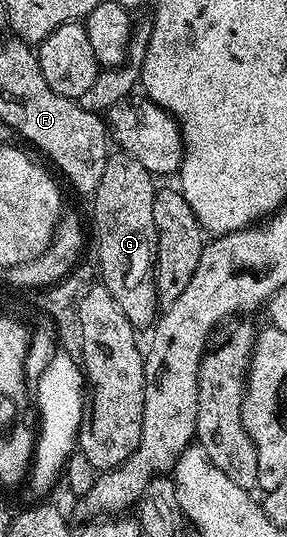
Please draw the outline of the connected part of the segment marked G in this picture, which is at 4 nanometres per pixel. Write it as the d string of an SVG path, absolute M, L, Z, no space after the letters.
M115 150L108 155L101 182L93 194L95 200L95 232L93 228L93 248L99 255L97 272L101 283L113 294L113 302L121 306L121 314L137 330L150 329L161 312L161 305L155 289L155 259L157 258L157 226L153 226L153 198L157 184L153 175L137 158L122 150Z

